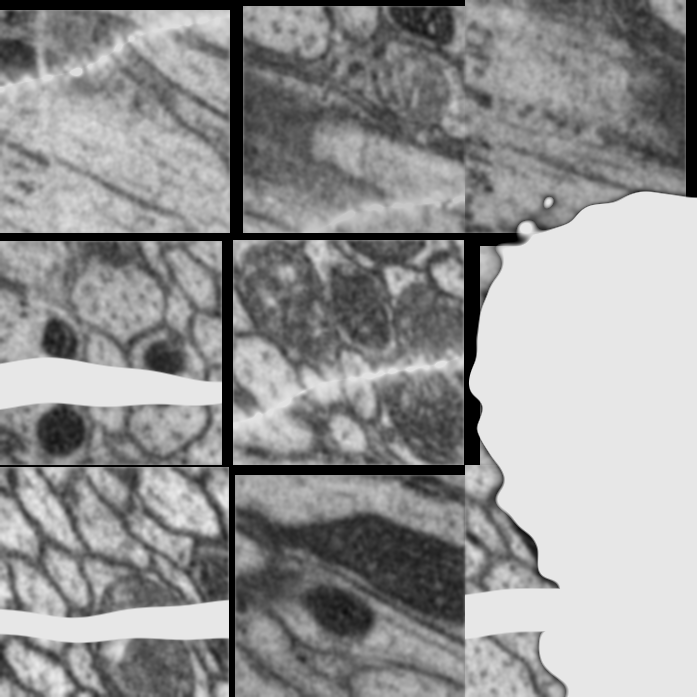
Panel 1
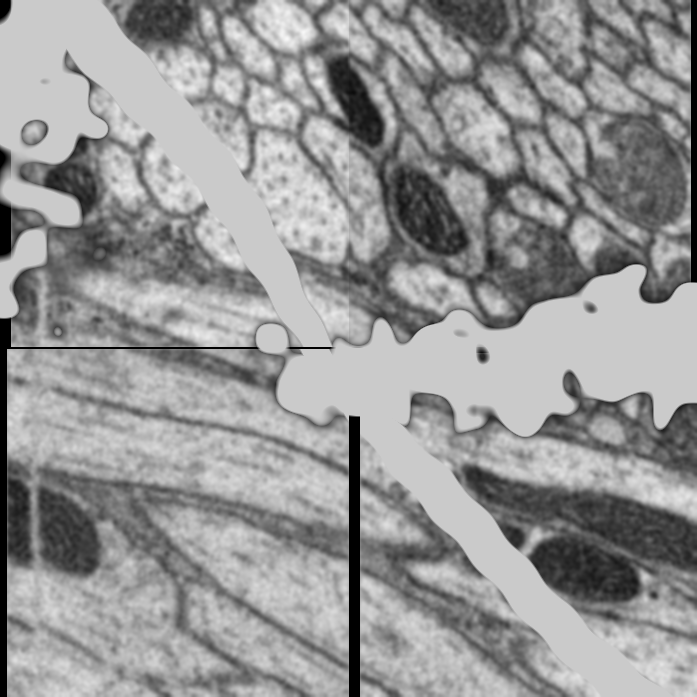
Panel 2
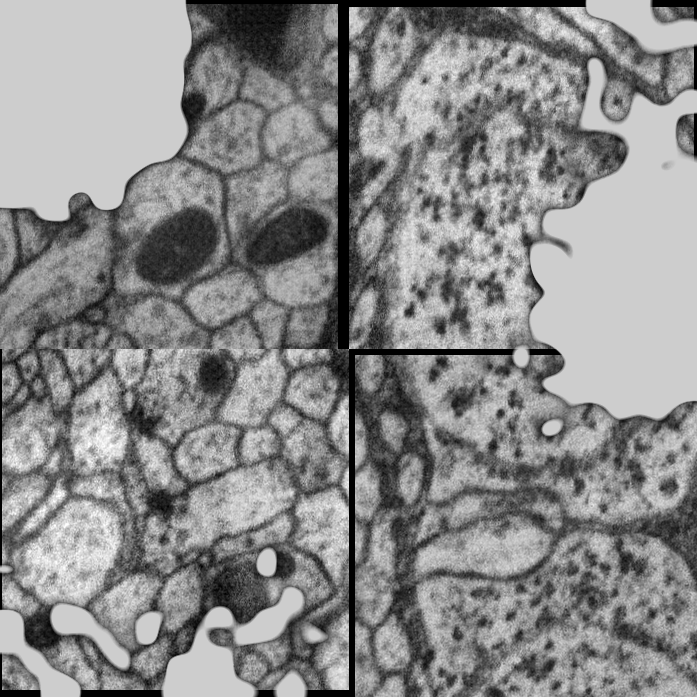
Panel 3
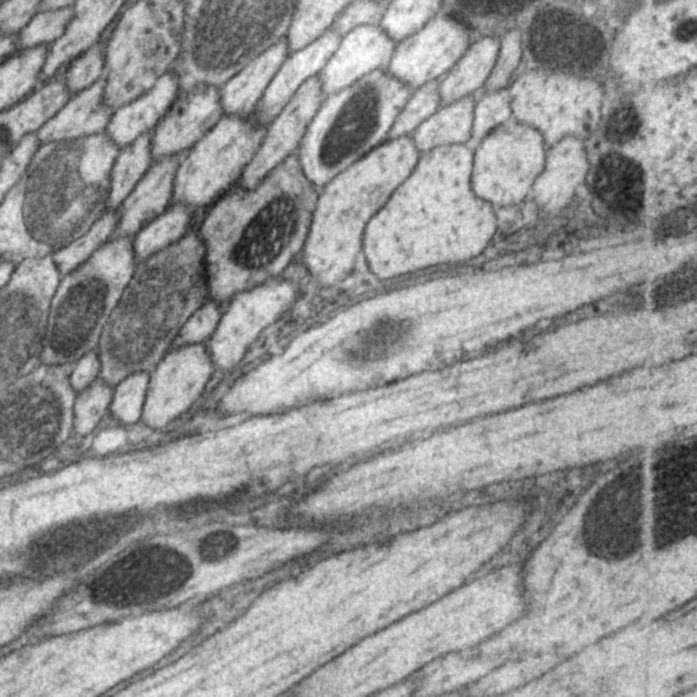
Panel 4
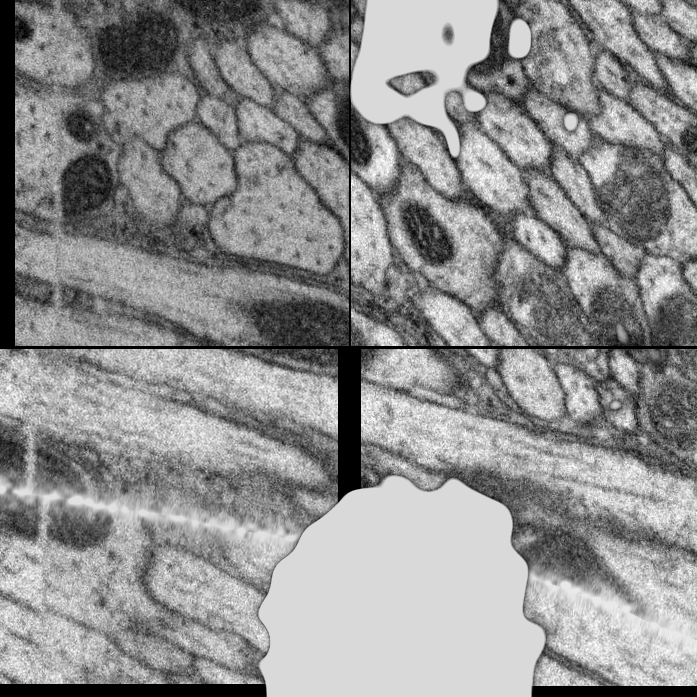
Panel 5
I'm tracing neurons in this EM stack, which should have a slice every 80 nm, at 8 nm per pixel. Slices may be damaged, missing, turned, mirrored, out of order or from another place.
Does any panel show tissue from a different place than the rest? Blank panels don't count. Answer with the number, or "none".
3

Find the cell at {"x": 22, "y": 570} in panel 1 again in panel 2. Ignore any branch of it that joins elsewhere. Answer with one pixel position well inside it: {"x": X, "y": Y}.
{"x": 543, "y": 164}

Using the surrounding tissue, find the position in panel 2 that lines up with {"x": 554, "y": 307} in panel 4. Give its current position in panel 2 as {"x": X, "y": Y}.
{"x": 136, "y": 319}

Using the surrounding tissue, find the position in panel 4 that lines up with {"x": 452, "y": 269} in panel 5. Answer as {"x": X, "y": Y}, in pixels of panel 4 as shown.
{"x": 240, "y": 274}

